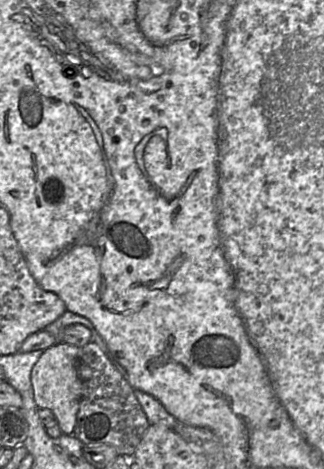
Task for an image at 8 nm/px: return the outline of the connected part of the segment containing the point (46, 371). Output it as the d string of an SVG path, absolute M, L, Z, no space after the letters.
M56 343L44 350L31 371L31 383L35 404L39 409L51 410L63 434L72 435L76 425L82 384L78 375L77 363L79 347L66 343Z

